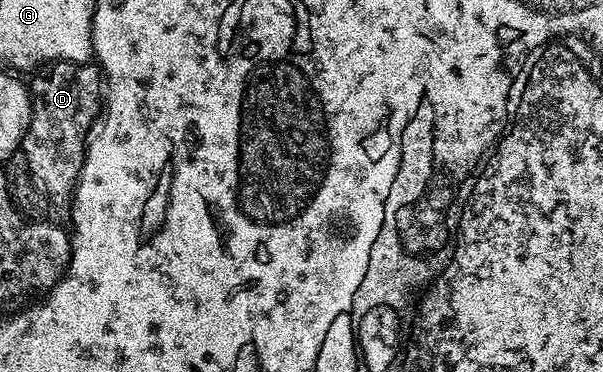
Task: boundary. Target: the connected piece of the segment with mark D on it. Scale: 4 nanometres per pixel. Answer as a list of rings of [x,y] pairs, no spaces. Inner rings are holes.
[[[51,61],[31,77],[34,78],[28,81],[32,98],[30,125],[22,136],[20,151],[26,156],[26,166],[32,179],[47,198],[69,198],[82,170],[86,135],[100,116],[104,78],[97,64],[77,65],[71,61]]]

